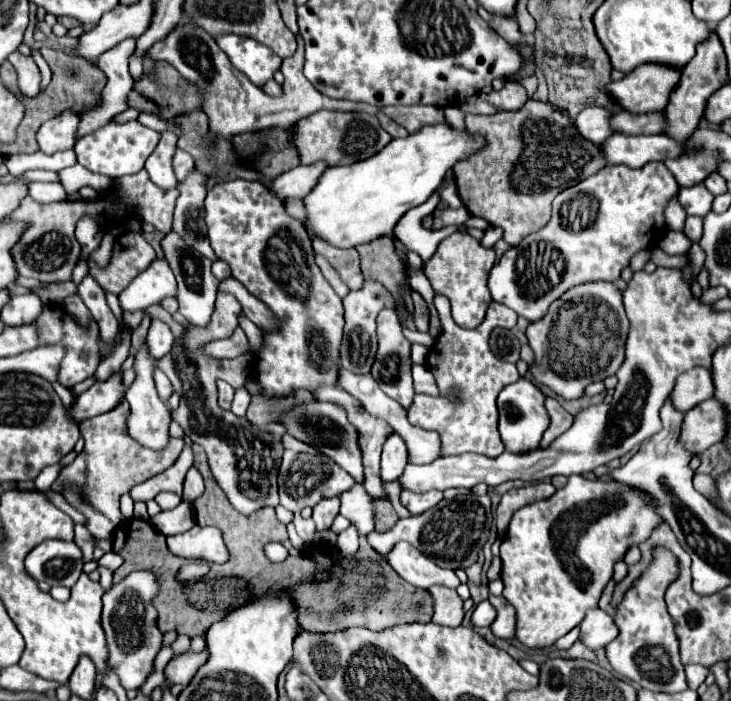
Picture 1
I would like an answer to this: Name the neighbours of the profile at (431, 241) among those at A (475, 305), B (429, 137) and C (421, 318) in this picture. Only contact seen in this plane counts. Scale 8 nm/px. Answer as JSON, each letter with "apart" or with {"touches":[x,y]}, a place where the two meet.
{"A":{"touches":[437,247]},"B":{"touches":[411,208]},"C":"apart"}

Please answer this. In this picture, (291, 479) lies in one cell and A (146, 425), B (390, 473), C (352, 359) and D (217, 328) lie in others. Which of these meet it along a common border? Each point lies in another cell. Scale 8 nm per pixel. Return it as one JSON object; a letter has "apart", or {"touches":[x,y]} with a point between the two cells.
{"A":"apart","B":"apart","C":"apart","D":{"touches":[281,458]}}

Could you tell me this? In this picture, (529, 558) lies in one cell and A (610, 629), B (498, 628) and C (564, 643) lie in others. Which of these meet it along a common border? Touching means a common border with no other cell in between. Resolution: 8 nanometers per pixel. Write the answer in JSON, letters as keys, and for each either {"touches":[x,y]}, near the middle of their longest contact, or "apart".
{"A":{"touches":[584,614]},"B":{"touches":[515,613]},"C":{"touches":[564,635]}}

